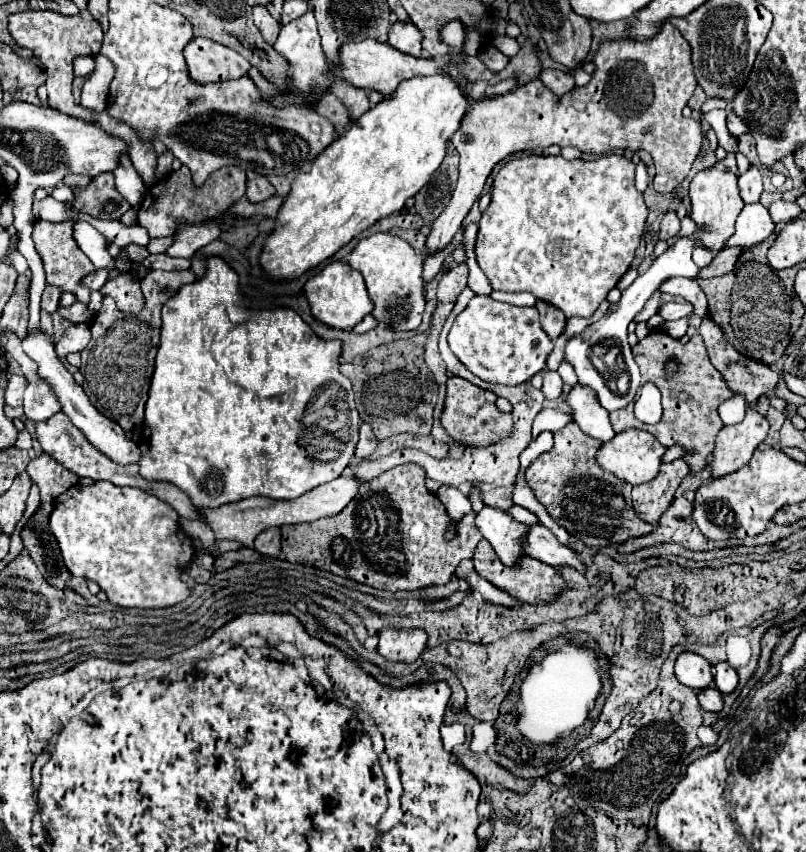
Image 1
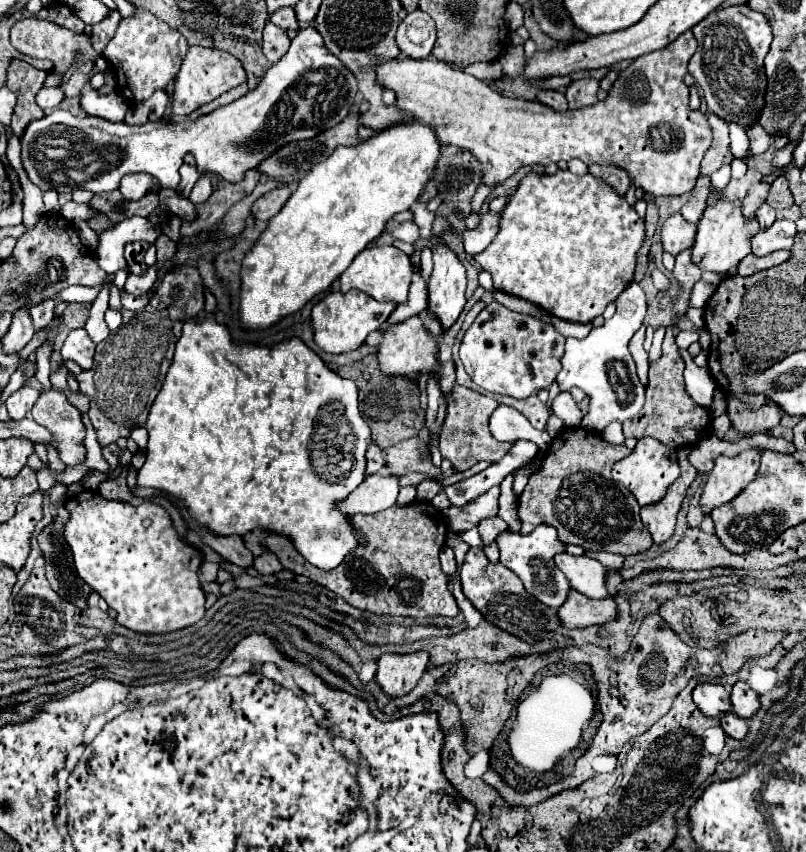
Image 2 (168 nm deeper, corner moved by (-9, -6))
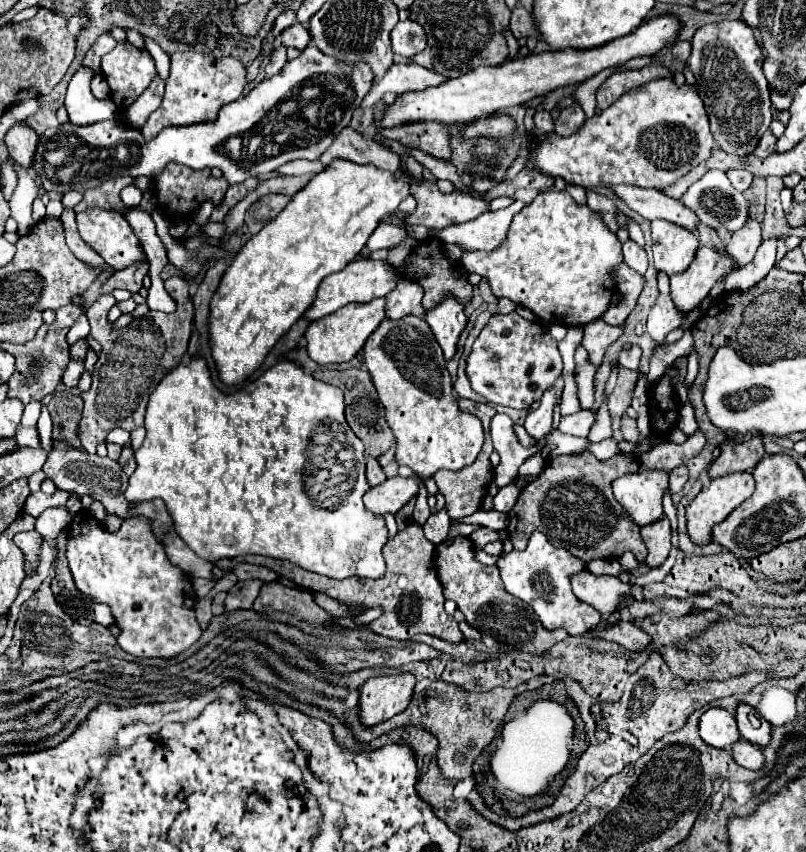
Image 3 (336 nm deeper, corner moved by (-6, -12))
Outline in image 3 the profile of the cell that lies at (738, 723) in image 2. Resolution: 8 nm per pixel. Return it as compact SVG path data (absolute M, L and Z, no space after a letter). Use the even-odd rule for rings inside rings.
M743 737L731 747L731 755L741 767L747 767L747 769L759 769L763 765L761 749L757 745L745 741Z

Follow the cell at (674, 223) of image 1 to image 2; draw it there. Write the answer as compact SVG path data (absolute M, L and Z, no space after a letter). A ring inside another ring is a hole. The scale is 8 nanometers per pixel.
M680 213L670 215L664 225L660 227L660 239L662 239L662 249L668 251L670 255L678 255L694 245L696 237L696 223L686 221Z

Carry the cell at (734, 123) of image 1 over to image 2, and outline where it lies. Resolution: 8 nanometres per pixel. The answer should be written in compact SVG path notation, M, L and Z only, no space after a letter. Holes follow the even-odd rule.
M758 123L754 127L750 127L746 133L750 137L750 151L754 155L764 153L772 145L772 135L768 135L768 131L764 131L764 127L760 127Z

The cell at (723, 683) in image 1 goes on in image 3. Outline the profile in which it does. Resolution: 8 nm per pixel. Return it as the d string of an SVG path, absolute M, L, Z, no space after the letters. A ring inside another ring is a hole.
M739 703L735 709L735 719L739 725L741 737L745 737L747 741L751 741L759 747L765 747L769 743L771 725L757 713L757 709L753 709L747 703Z

